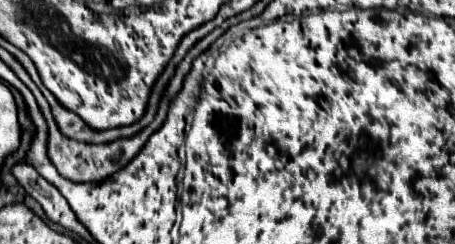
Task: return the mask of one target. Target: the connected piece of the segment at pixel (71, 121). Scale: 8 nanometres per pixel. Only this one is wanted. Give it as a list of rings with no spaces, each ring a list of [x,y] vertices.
[[[50,92],[50,108],[58,122],[58,128],[62,128],[62,134],[66,134],[68,138],[78,138],[80,142],[94,142],[94,144],[114,140],[114,134],[110,134],[110,130],[92,130],[90,126],[86,126],[86,122],[82,122],[78,114],[66,110],[52,92]]]

